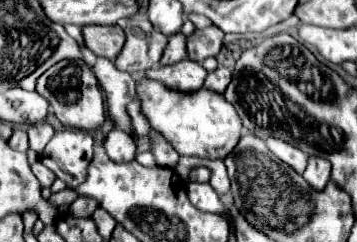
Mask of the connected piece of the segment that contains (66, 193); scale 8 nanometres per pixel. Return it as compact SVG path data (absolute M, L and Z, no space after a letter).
M63 190L61 194L51 194L47 200L55 206L70 205L75 200L75 194L71 190Z

